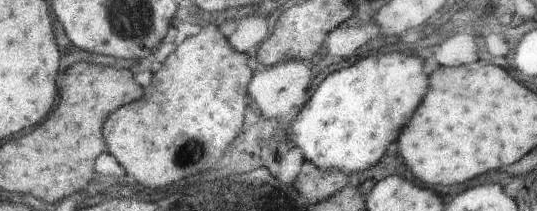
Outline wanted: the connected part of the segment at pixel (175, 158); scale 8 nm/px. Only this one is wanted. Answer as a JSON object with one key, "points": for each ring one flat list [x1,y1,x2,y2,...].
{"points":[[203,20,197,35,187,37,163,64,153,69,151,82,144,88,143,96,114,110,104,120,106,151,116,159,123,173,128,173,144,187,162,189,218,163,224,149,243,129,247,85,253,76,248,58,246,53,237,52,228,43,218,27]]}

